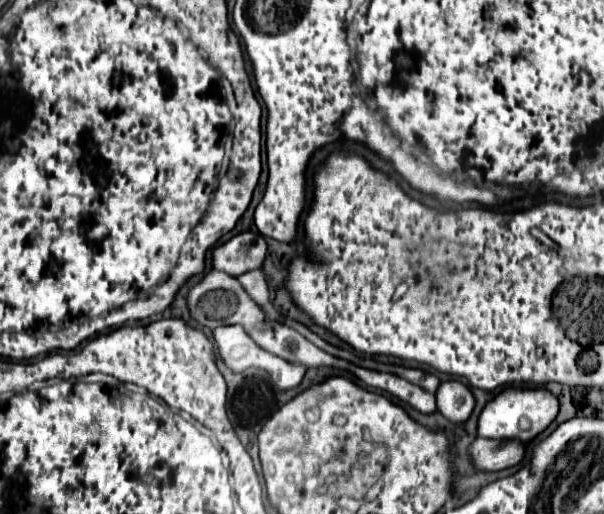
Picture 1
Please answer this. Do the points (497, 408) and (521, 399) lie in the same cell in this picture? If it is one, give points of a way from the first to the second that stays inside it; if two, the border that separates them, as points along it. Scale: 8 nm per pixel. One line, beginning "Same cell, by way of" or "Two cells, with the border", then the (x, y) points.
Same cell, by way of (515, 411)

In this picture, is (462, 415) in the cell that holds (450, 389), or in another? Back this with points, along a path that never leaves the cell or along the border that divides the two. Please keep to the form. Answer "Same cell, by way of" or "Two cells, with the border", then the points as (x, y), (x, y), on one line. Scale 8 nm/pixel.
Same cell, by way of (458, 415)

